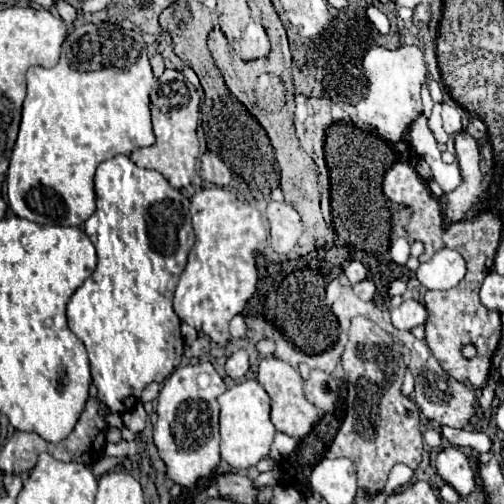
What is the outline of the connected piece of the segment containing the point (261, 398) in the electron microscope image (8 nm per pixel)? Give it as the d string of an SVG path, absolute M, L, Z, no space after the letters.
M247 379L223 395L217 397L219 403L219 431L221 436L220 455L231 467L247 469L257 465L263 457L269 455L269 447L275 437L275 427L269 421L269 395L253 379Z

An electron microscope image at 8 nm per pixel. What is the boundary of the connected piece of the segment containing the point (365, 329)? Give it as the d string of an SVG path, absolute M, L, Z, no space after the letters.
M355 317L349 331L349 341L343 351L343 369L347 371L347 415L343 425L333 439L327 457L349 457L357 467L359 491L361 495L377 495L383 491L391 469L397 463L403 463L411 469L417 469L421 463L423 453L423 437L421 437L421 423L419 423L419 407L401 393L403 377L405 377L405 363L401 355L401 347L393 341L389 333L385 333L379 325L375 325L367 317Z

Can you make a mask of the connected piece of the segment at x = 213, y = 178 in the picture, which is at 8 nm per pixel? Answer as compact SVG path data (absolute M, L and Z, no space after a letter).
M205 153L201 155L201 179L217 187L225 187L231 181L231 171L217 155Z

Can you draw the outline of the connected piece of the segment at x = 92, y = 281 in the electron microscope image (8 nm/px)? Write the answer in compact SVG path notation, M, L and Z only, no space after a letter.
M127 155L111 157L97 167L95 201L97 209L85 221L83 231L97 249L97 269L67 303L67 319L69 329L87 347L99 399L111 411L123 415L135 407L145 385L153 381L163 383L181 363L183 339L179 317L173 311L173 293L187 253L193 247L193 229L189 221L189 199L173 189L161 173L137 167Z

